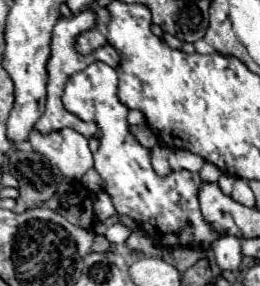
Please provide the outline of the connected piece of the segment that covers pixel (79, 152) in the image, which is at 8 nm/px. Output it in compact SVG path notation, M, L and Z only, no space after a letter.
M65 128L57 134L39 134L33 130L29 142L39 154L49 158L65 178L81 180L81 176L93 168L93 154L89 152L87 138L75 130Z

